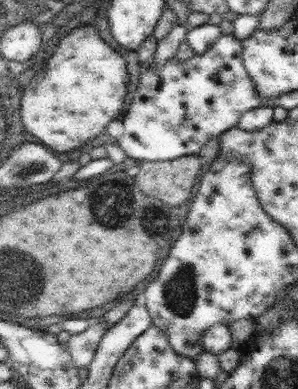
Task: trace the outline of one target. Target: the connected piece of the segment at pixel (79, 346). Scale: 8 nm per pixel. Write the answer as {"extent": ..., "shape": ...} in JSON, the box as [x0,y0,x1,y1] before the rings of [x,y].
{"extent":[66,317,111,368],"shape":[[[90,317],[87,320],[86,331],[83,331],[80,335],[71,335],[66,343],[70,357],[77,368],[89,367],[93,355],[98,349],[100,339],[111,328],[102,318]]]}

